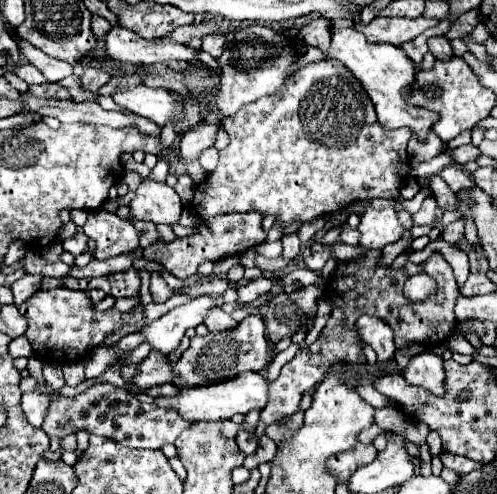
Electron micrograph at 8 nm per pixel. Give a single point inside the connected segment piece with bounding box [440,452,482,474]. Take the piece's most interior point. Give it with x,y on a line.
460,464

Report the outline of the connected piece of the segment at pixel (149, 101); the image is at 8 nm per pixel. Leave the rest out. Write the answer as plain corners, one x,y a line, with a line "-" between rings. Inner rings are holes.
144,84
136,88
128,88
128,90
114,90
112,100
118,106
124,106
126,110
156,122
160,128
164,128
168,120
172,120
174,124
178,114
184,112
184,104
174,102
168,90
148,88

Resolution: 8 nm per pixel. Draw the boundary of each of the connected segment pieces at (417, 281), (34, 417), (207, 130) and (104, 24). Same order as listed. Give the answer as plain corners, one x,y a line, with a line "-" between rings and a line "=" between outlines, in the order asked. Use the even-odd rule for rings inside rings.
428,274
410,276
404,286
404,296
410,300
426,300
436,290
436,282
=
30,392
30,394
24,394
22,396
22,408
24,408
24,414
28,418
28,422
32,426
42,426
44,418
48,416
48,406
50,406
50,398
46,394
40,394
40,392
=
206,122
198,130
182,134
184,138
180,140
180,154
182,154
184,162
190,164
192,160
198,160
202,150
214,146
216,132
218,132
218,126
214,122
=
94,16
94,18
92,18
92,32
94,32
96,38
102,38
110,28
112,28
112,26
110,26
108,20
104,20
104,18
100,18
100,16

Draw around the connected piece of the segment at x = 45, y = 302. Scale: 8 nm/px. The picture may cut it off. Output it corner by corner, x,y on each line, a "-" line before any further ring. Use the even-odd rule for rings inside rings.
141,270
139,273
141,284
141,302
133,308
133,312
120,312
115,308
110,310
94,310
90,308
90,298
84,292
68,290
68,288
52,288
52,290
38,290
32,294
24,304
18,306
20,314
30,322
26,330
26,338
30,340
36,354
44,352
60,352
60,360
80,360
88,356
98,344
104,342
112,330
122,324
136,324
144,317
144,306
153,302
149,291
150,272

